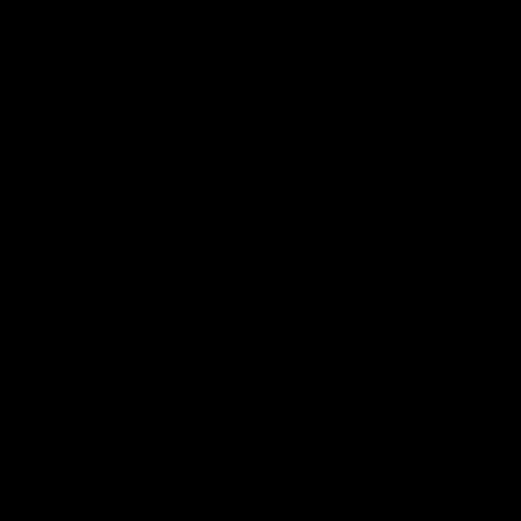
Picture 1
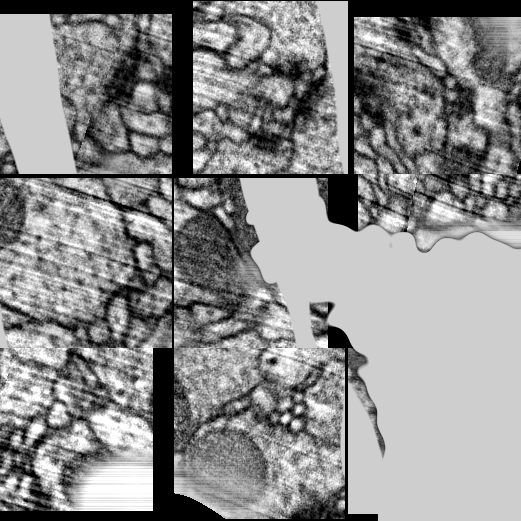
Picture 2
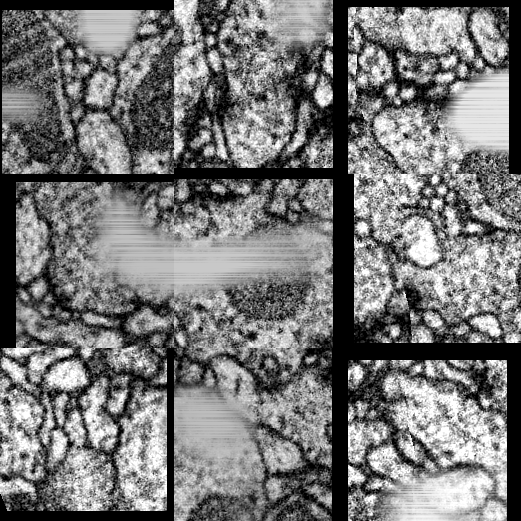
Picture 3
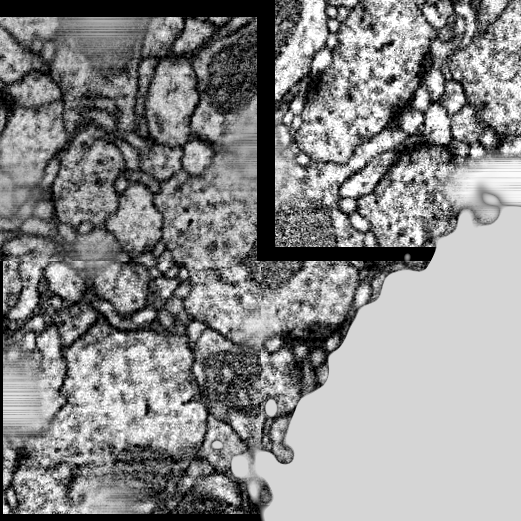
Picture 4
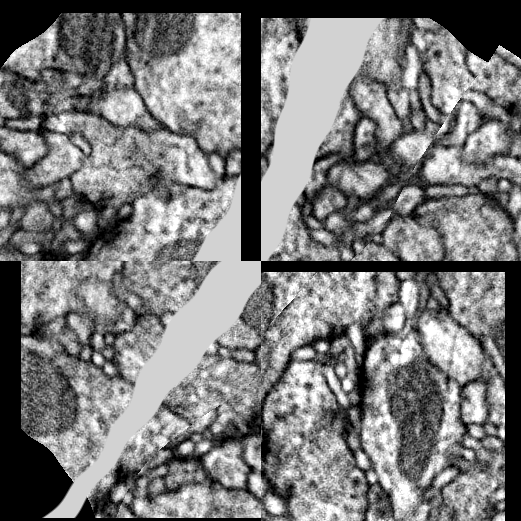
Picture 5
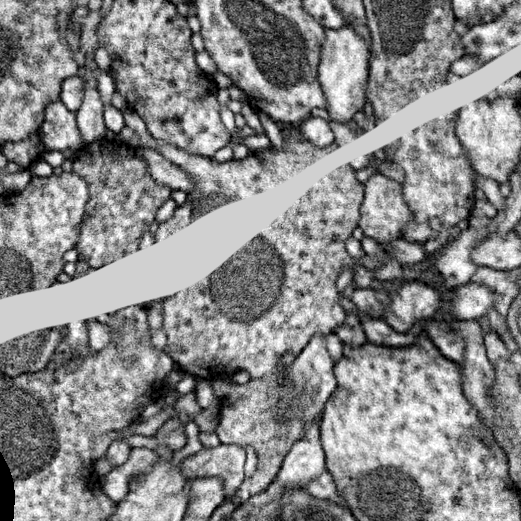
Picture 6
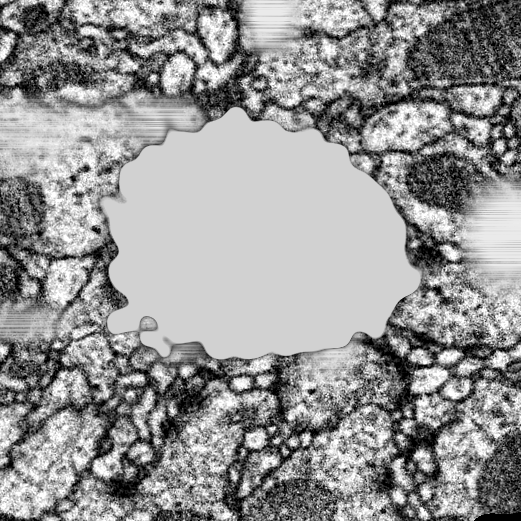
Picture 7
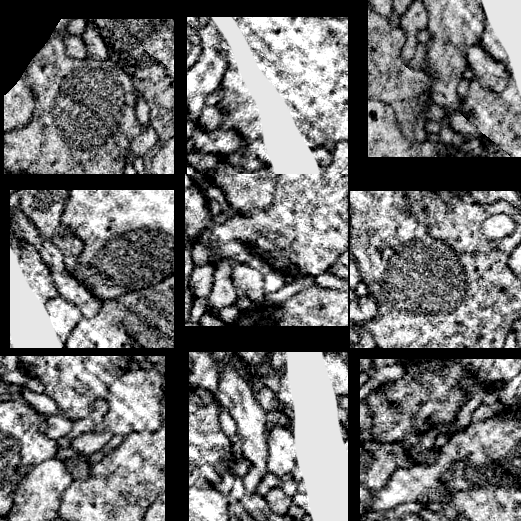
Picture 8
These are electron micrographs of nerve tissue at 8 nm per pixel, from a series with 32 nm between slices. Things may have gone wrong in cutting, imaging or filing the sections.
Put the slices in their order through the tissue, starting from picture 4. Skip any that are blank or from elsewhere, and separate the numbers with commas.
4, 7, 6, 5, 3, 2, 8

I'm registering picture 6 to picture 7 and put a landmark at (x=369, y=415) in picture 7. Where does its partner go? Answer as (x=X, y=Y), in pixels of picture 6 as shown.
(x=75, y=191)

